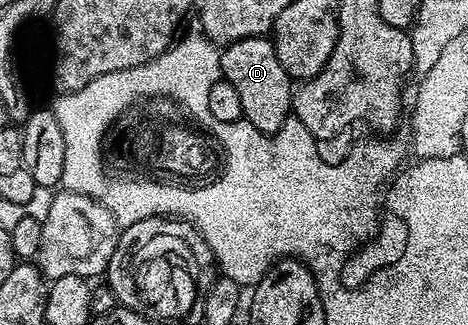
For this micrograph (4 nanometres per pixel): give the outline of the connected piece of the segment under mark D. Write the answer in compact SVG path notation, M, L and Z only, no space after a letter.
M266 36L250 37L222 46L217 62L222 80L233 83L237 96L241 98L242 120L249 122L257 131L273 134L286 123L292 112L291 94L293 78L281 67L274 44Z

